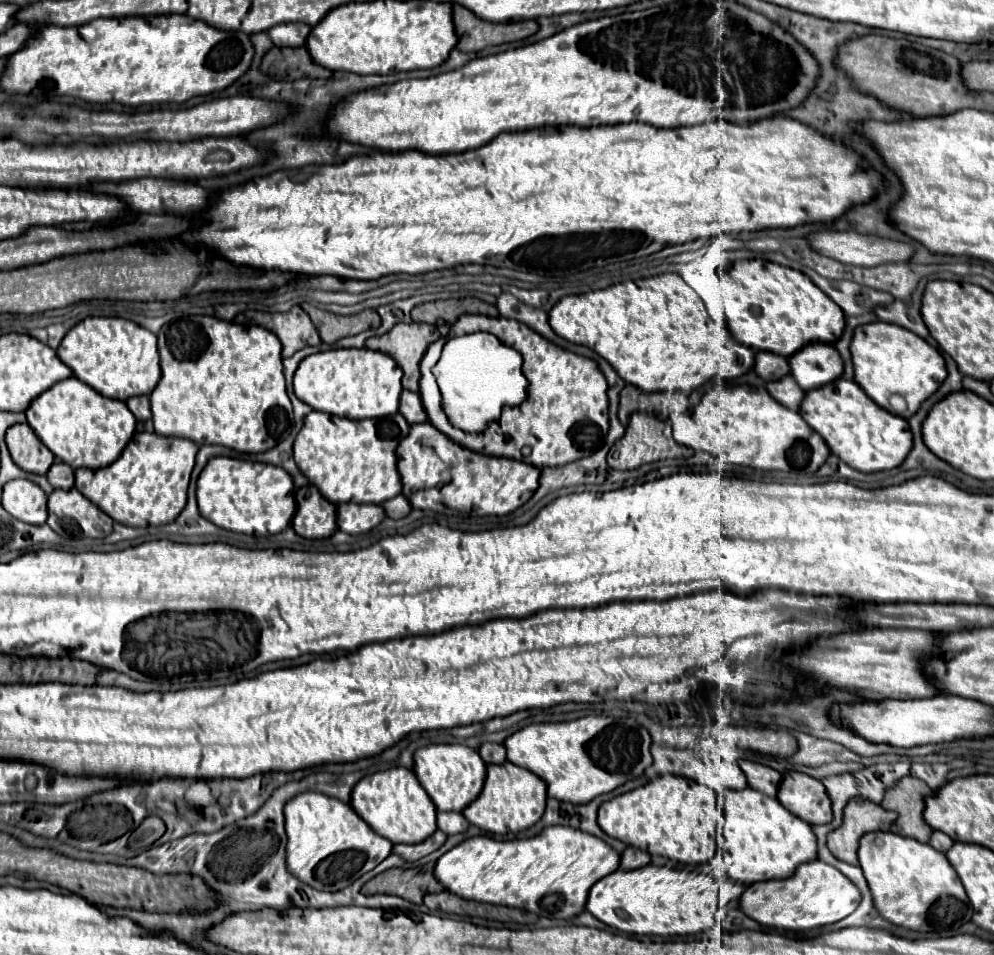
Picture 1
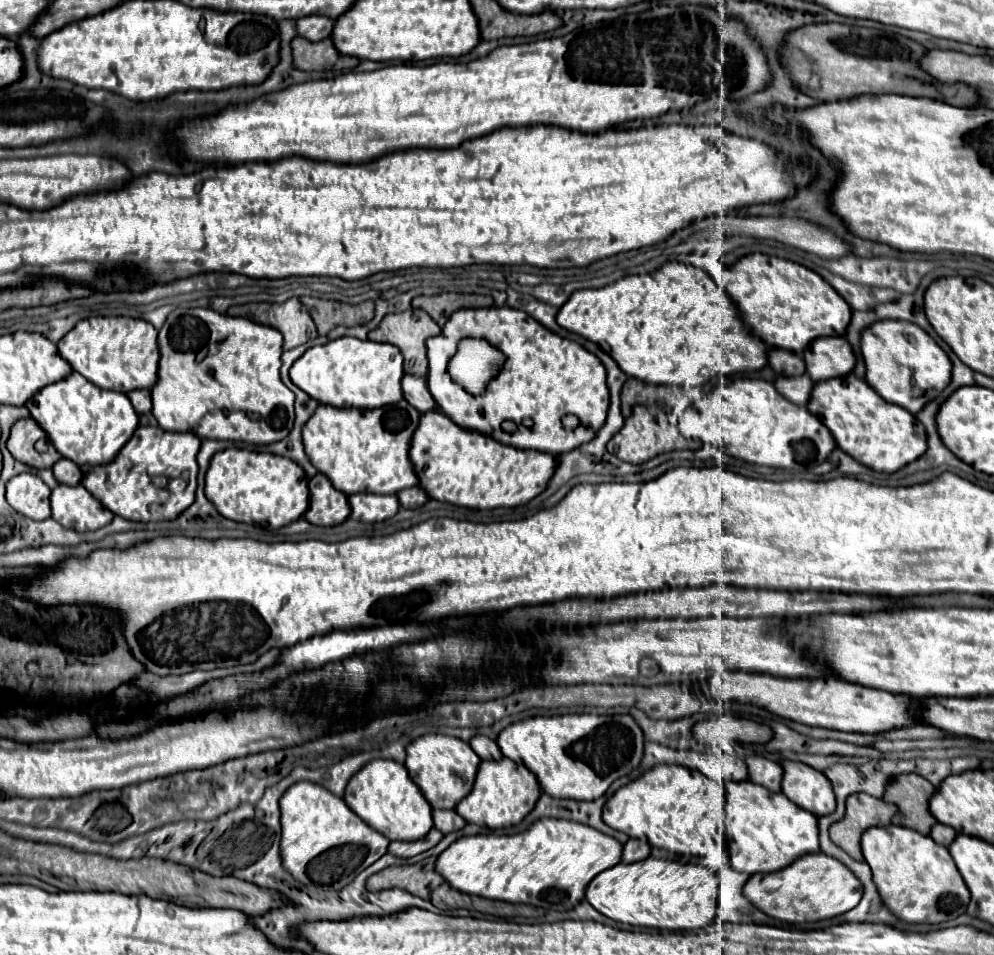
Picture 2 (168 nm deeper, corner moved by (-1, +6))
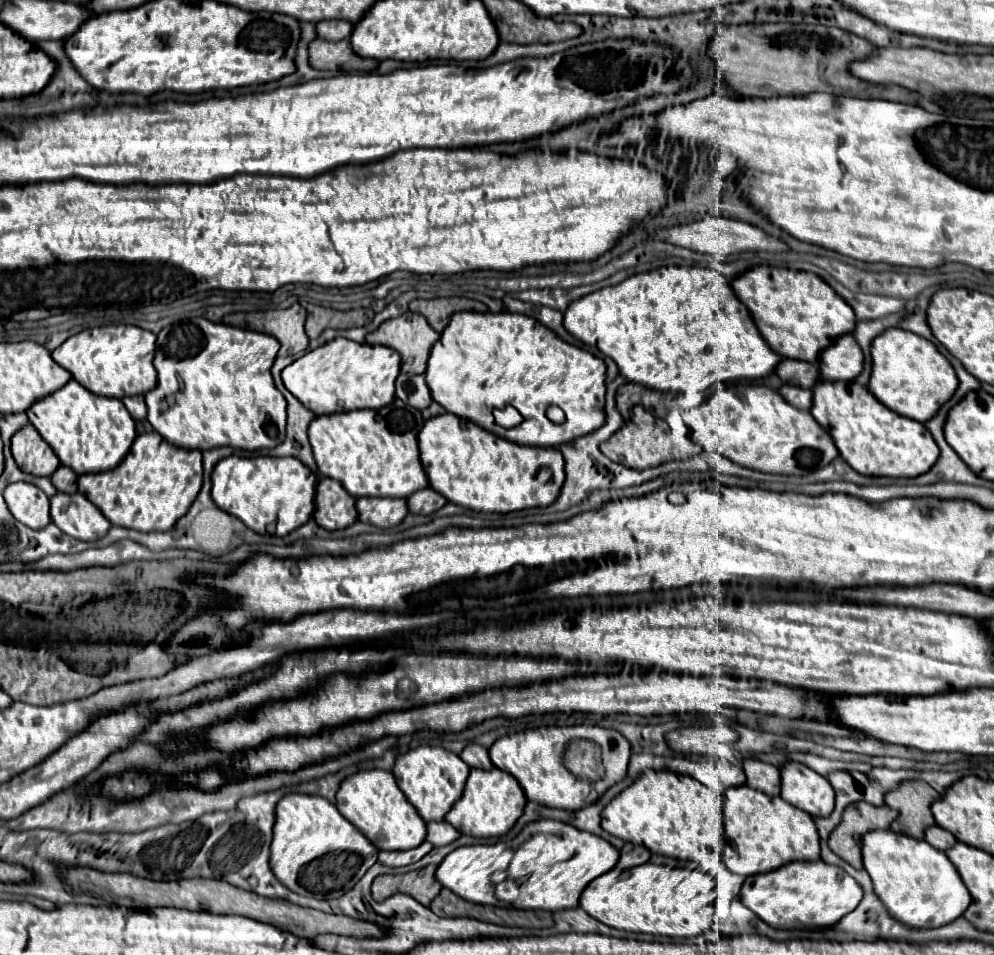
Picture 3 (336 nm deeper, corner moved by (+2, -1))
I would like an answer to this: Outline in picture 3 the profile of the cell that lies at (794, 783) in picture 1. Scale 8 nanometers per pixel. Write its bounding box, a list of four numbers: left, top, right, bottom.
[781,762,835,818]

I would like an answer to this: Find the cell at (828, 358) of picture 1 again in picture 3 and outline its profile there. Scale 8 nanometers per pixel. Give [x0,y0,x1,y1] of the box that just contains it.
[817,334,863,380]

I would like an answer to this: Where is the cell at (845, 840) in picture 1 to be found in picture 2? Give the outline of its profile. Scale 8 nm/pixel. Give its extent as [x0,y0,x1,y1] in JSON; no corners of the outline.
[830,793,896,861]

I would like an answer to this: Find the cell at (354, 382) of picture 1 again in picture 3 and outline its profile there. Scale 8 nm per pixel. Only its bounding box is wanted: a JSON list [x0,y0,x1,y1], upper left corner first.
[283,338,399,414]

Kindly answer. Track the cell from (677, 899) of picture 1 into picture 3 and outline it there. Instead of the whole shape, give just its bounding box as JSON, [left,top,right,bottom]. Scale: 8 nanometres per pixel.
[581,864,713,938]

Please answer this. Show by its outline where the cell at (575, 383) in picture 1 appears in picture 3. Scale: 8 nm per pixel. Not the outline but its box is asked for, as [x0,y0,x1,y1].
[425,312,605,448]

